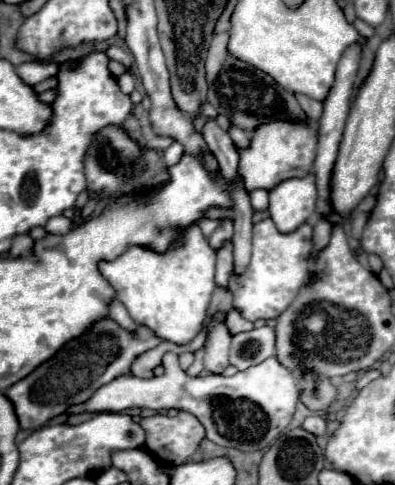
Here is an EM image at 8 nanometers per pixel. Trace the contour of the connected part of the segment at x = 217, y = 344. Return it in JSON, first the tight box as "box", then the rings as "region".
{"box":[203,321,231,373],"region":[[[225,321],[215,323],[207,335],[203,353],[203,365],[209,373],[221,373],[229,365],[229,345],[231,335],[229,329],[225,327]]]}

